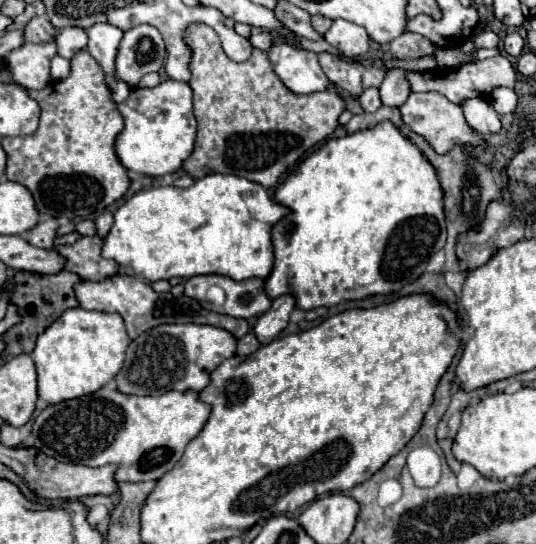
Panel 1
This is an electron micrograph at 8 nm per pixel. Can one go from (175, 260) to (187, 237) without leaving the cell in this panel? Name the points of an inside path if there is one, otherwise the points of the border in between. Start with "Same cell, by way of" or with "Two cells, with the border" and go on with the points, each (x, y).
Same cell, by way of (190, 250)

